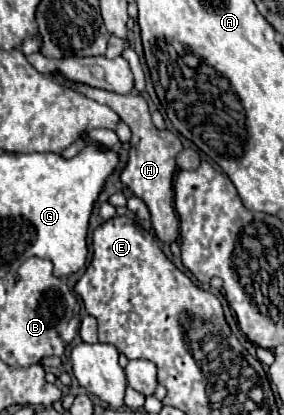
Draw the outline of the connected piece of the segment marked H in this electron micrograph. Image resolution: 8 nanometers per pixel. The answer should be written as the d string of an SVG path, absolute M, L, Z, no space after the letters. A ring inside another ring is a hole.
M72 83L70 87L74 87L76 91L84 93L86 97L98 101L98 103L106 103L108 107L112 107L122 121L126 121L132 129L132 139L130 139L130 157L126 167L122 169L122 183L132 189L132 193L136 197L140 197L150 213L152 213L152 227L156 237L170 245L172 241L178 239L178 217L174 211L174 171L176 171L176 155L182 151L182 143L178 139L178 135L174 135L172 131L160 131L154 127L152 119L150 119L150 109L146 99L140 93L128 93L128 95L120 95L120 93L112 93L112 91L102 91L102 89L94 89L94 87L86 87L86 85L78 85Z

